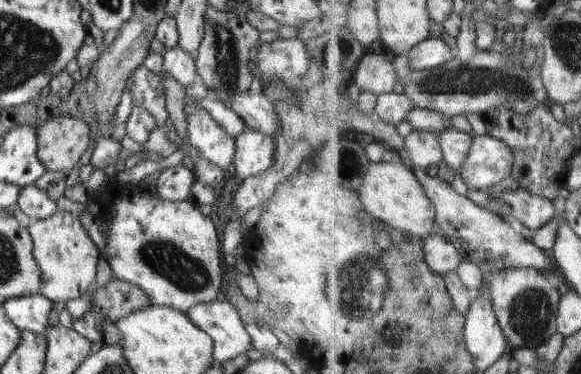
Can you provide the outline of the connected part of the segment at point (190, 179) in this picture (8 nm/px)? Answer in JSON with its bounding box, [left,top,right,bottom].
[157,167,195,201]

